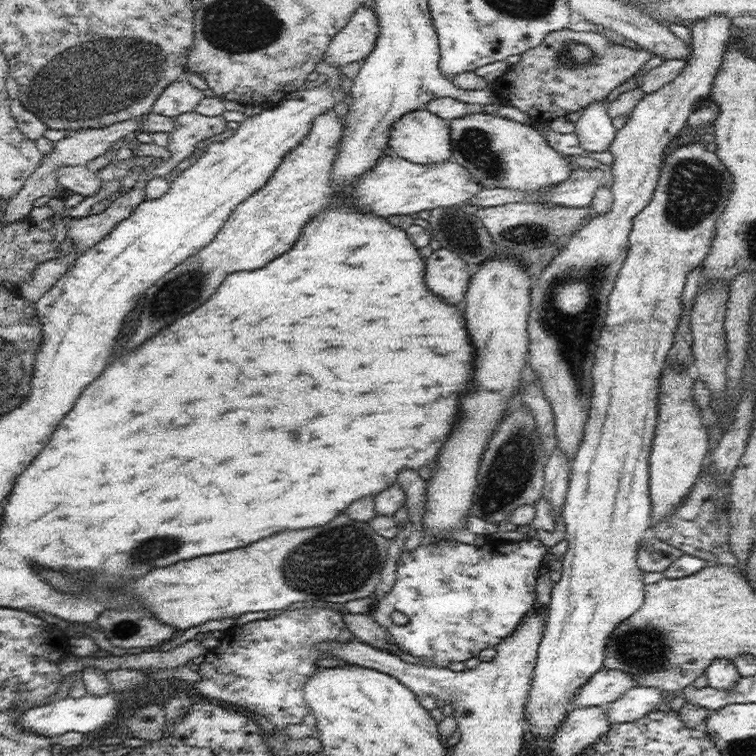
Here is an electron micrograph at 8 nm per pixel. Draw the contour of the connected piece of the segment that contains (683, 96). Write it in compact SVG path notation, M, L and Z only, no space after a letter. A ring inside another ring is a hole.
M711 14L699 18L689 25L692 43L691 53L685 69L666 86L652 93L645 93L631 112L626 125L616 131L614 140L609 146L613 154L610 171L614 182L611 184L613 203L609 213L593 215L586 225L582 225L566 243L559 248L558 254L550 261L531 287L531 309L527 320L529 332L529 353L527 364L533 370L544 397L548 399L554 411L557 446L564 451L570 462L578 453L578 447L584 437L584 429L590 415L590 399L592 399L592 367L595 361L595 350L600 331L604 326L609 309L608 297L612 292L619 270L624 264L629 251L629 234L633 227L633 218L646 208L654 196L660 179L663 160L667 151L672 148L687 126L687 118L691 115L696 102L710 97L714 77L720 68L723 54L728 48L732 35L733 23L723 14Z

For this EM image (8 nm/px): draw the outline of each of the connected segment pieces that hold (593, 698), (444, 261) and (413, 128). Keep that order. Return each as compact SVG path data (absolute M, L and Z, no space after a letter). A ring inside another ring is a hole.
M603 667L590 680L583 683L573 703L576 708L607 707L636 685L635 678L627 672Z
M441 248L426 258L428 288L450 304L464 300L472 273L473 267L453 250Z
M418 108L400 117L390 129L391 155L421 165L437 165L452 159L451 127L443 118L424 108Z

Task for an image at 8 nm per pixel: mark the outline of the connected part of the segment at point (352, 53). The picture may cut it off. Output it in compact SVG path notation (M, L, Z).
M360 7L348 25L330 41L325 60L338 67L366 58L376 46L378 23L372 7Z

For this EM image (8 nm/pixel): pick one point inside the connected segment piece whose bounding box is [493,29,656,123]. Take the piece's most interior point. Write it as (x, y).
(558, 78)

